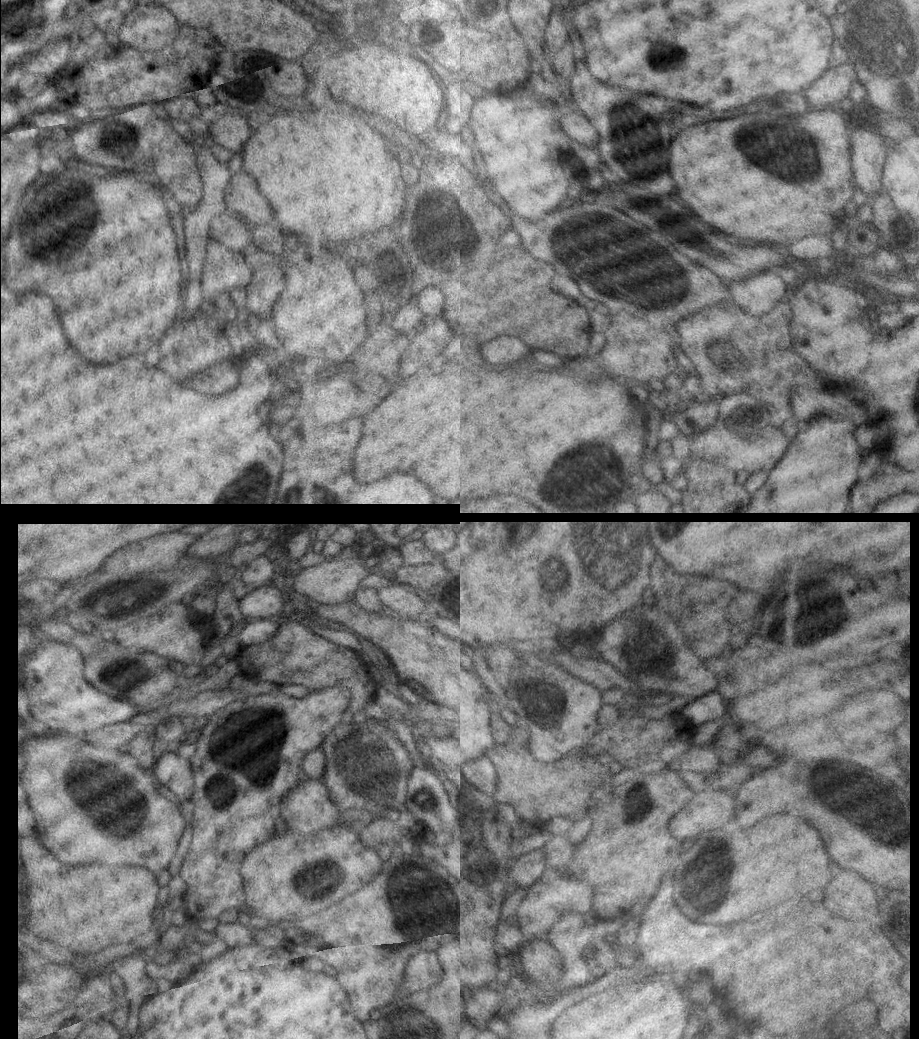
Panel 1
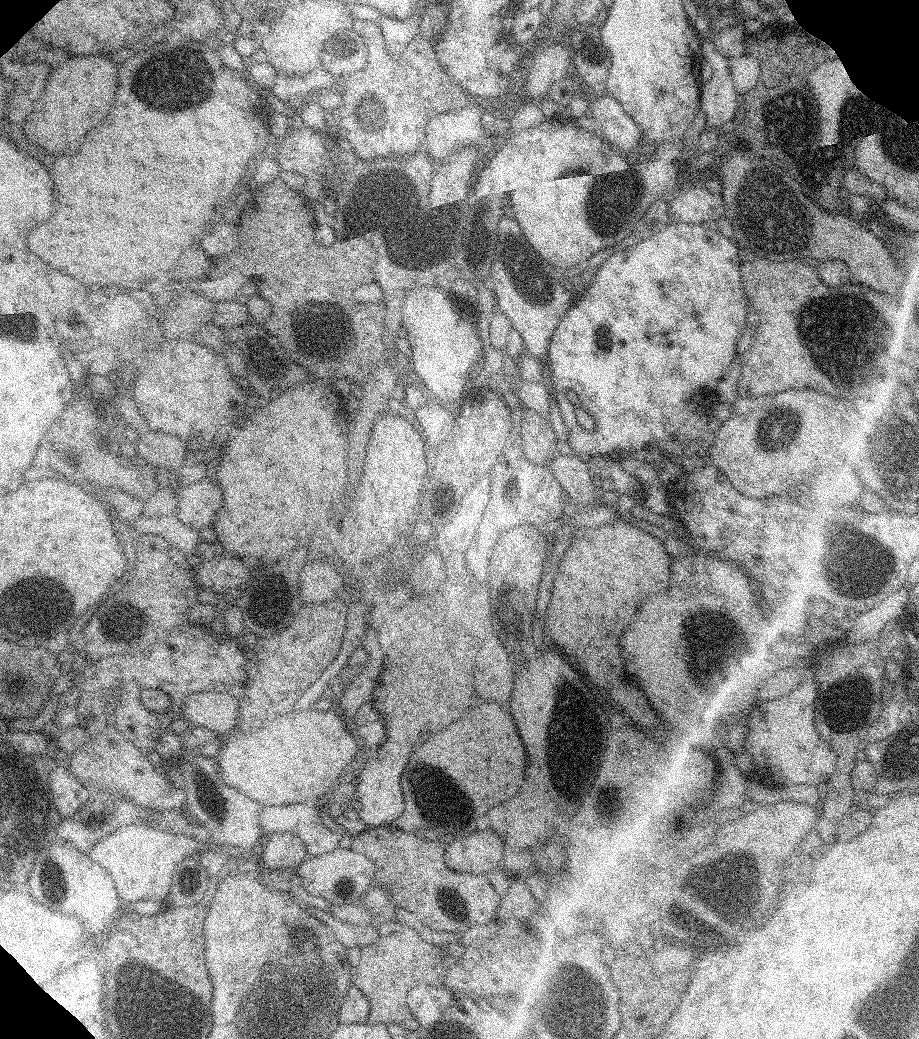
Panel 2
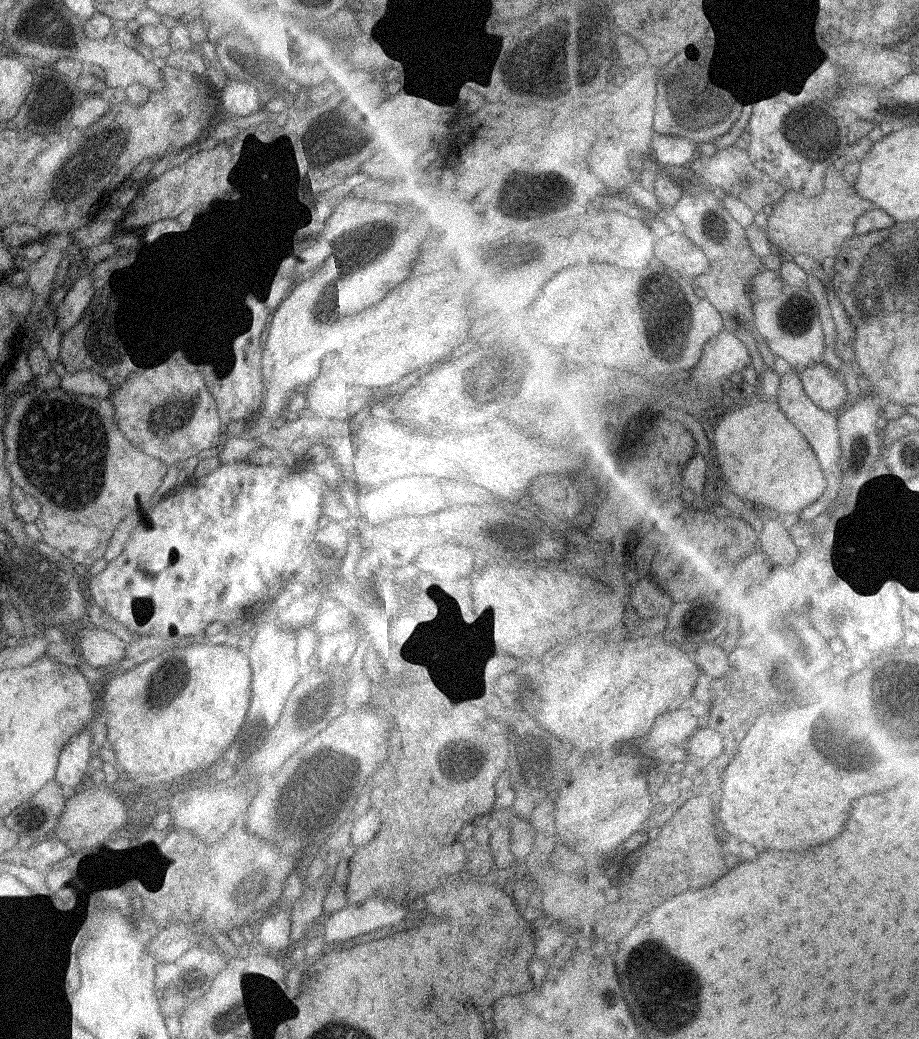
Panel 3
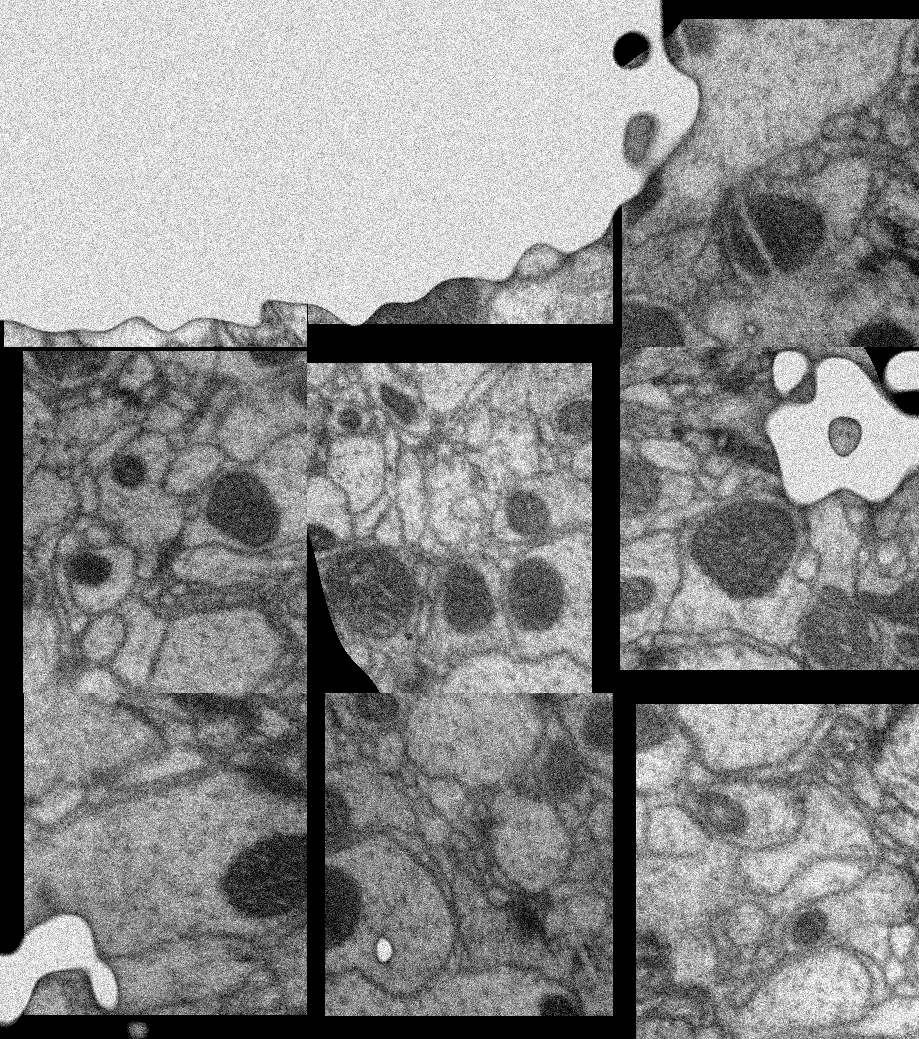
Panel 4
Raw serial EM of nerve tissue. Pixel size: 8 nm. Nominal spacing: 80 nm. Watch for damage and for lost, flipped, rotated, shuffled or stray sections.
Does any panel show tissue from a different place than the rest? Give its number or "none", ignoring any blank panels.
none

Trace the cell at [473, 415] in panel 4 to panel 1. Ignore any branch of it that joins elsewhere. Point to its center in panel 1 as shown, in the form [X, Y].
[147, 27]

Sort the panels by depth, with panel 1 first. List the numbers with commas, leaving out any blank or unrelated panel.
1, 2, 4, 3

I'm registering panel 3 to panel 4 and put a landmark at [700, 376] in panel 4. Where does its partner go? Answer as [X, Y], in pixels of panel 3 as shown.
[17, 250]

